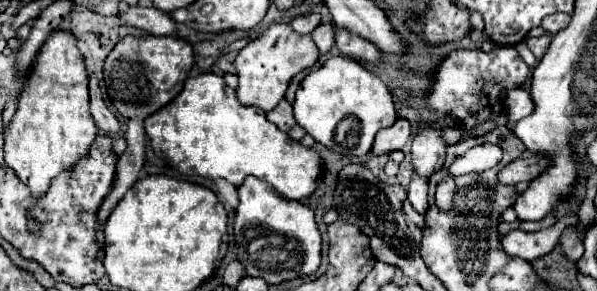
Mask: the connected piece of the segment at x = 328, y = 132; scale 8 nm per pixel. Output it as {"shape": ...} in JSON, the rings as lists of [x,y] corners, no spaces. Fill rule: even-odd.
{"shape":[[[343,54],[329,56],[321,68],[307,74],[297,90],[293,108],[297,124],[311,134],[315,142],[343,156],[367,156],[375,134],[397,120],[395,104],[385,82],[357,60]]]}

